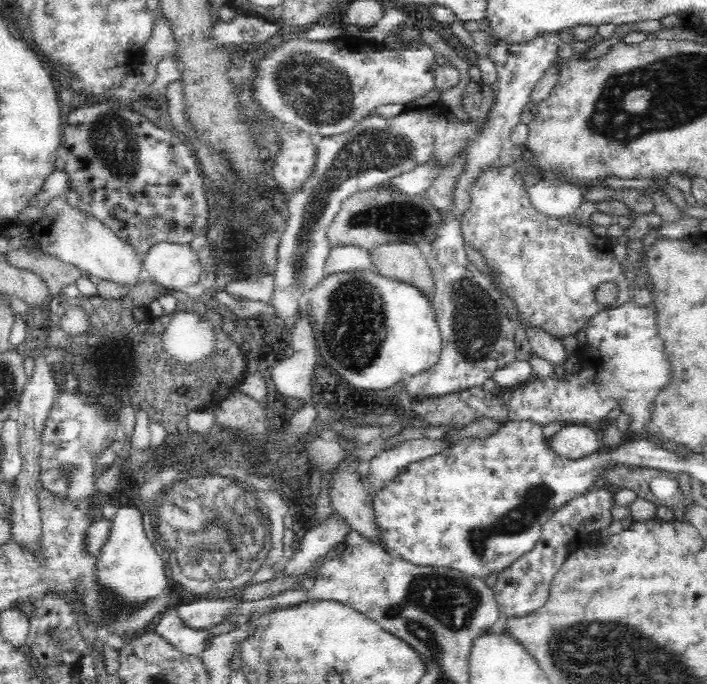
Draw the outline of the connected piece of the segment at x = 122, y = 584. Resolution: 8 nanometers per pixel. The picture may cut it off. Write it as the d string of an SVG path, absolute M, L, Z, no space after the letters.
M134 506L118 507L111 521L108 538L98 552L97 580L108 593L114 593L120 601L128 605L156 598L171 583L166 578L166 566L162 564L162 558L158 558L152 542L144 534L140 513L142 511L138 512Z

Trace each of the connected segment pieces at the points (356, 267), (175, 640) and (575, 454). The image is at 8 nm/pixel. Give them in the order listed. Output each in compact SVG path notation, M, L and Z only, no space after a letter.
M346 245L331 247L325 260L325 275L339 272L356 272L372 266L370 253L358 246Z
M167 610L156 623L156 628L153 631L184 654L189 655L200 655L208 646L208 643L204 641L214 638L209 635L207 630L188 628L181 621L177 610Z
M582 425L564 426L550 440L552 451L563 458L583 458L603 447L600 432Z

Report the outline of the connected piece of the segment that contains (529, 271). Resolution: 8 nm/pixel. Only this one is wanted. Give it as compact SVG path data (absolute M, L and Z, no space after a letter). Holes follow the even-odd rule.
M501 166L492 168L489 171L486 171L480 178L476 178L474 182L470 183L468 186L468 196L469 196L469 204L466 207L466 212L462 214L462 222L460 222L461 232L463 234L463 239L465 240L465 244L472 244L480 254L486 260L486 264L493 274L493 278L495 278L494 286L498 286L501 288L508 296L516 303L516 308L519 312L519 318L521 320L521 324L523 329L526 330L528 327L540 327L540 329L548 332L548 334L556 337L556 339L563 340L567 336L575 336L576 332L580 330L582 327L586 327L586 324L590 322L591 318L606 310L607 308L611 308L612 306L622 306L626 304L628 301L632 300L631 298L631 290L628 289L628 283L626 277L624 276L624 272L621 269L620 262L614 257L613 254L606 250L602 250L602 244L604 240L598 238L592 230L589 228L584 228L584 226L576 226L572 224L572 221L569 224L562 225L559 218L550 217L546 214L542 214L532 206L530 203L530 199L528 198L528 189L524 188L524 176L529 171L514 171L514 168L511 166ZM602 282L616 282L618 285L619 291L617 297L615 298L615 302L610 306L600 305L596 298L594 297L594 292L596 292L596 288L598 288L599 284Z

